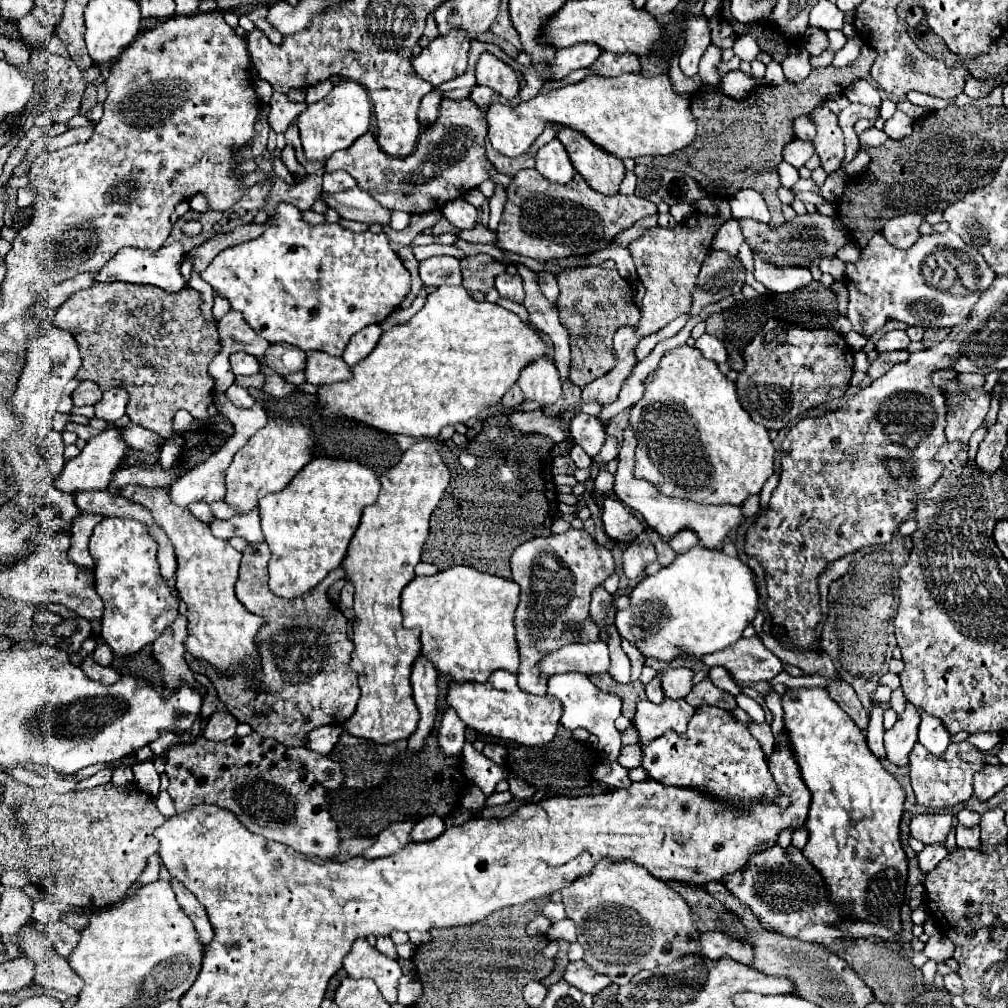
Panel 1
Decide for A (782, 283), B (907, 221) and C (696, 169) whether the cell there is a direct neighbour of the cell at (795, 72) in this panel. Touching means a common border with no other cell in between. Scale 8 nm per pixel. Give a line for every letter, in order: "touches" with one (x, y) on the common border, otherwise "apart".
A: apart
B: apart
C: touches (801, 80)

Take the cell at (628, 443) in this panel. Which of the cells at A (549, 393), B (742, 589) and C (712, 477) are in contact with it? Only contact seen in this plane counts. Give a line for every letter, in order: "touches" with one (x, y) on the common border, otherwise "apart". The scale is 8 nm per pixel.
A: apart
B: touches (708, 547)
C: touches (657, 487)

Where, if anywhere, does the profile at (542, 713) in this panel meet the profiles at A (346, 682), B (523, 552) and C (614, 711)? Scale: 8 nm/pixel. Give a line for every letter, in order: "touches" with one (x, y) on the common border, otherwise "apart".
A: apart
B: touches (525, 690)
C: touches (559, 701)

